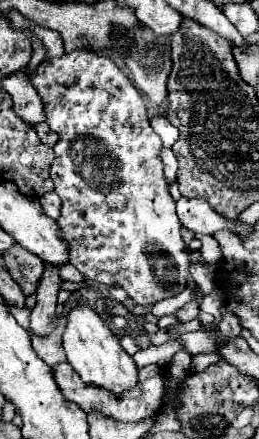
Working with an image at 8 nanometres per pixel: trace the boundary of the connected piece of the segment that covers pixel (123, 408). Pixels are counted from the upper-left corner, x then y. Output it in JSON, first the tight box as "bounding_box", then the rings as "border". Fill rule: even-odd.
{"bounding_box":[54,363,166,423],"border":[[[60,363],[60,365],[54,367],[54,379],[56,379],[62,395],[64,395],[68,401],[74,401],[82,411],[86,411],[86,413],[100,413],[100,415],[104,415],[104,417],[110,417],[110,419],[118,421],[118,423],[140,423],[140,421],[146,421],[146,419],[156,417],[156,413],[158,413],[160,407],[162,407],[164,383],[166,383],[160,365],[140,367],[140,369],[138,369],[138,383],[136,383],[132,389],[120,393],[118,397],[116,397],[116,395],[112,397],[112,391],[108,391],[108,389],[82,383],[80,375],[78,375],[68,363]]]}

